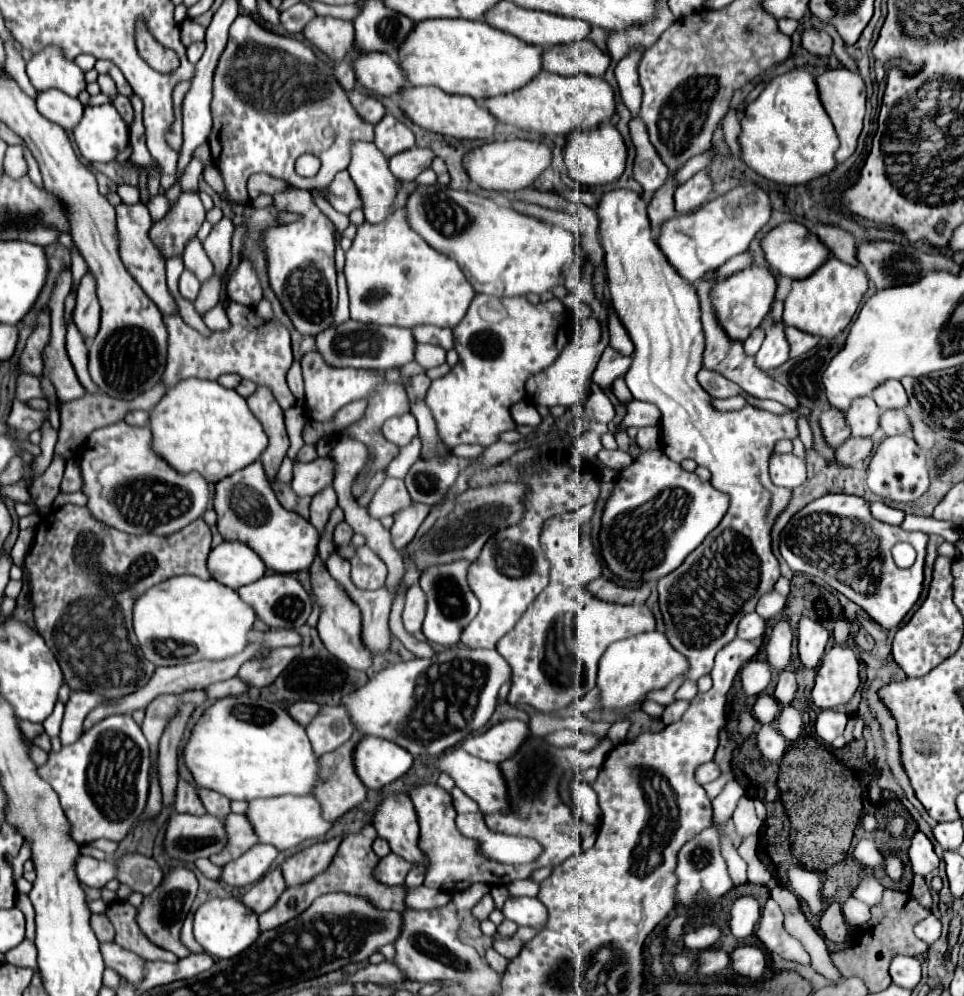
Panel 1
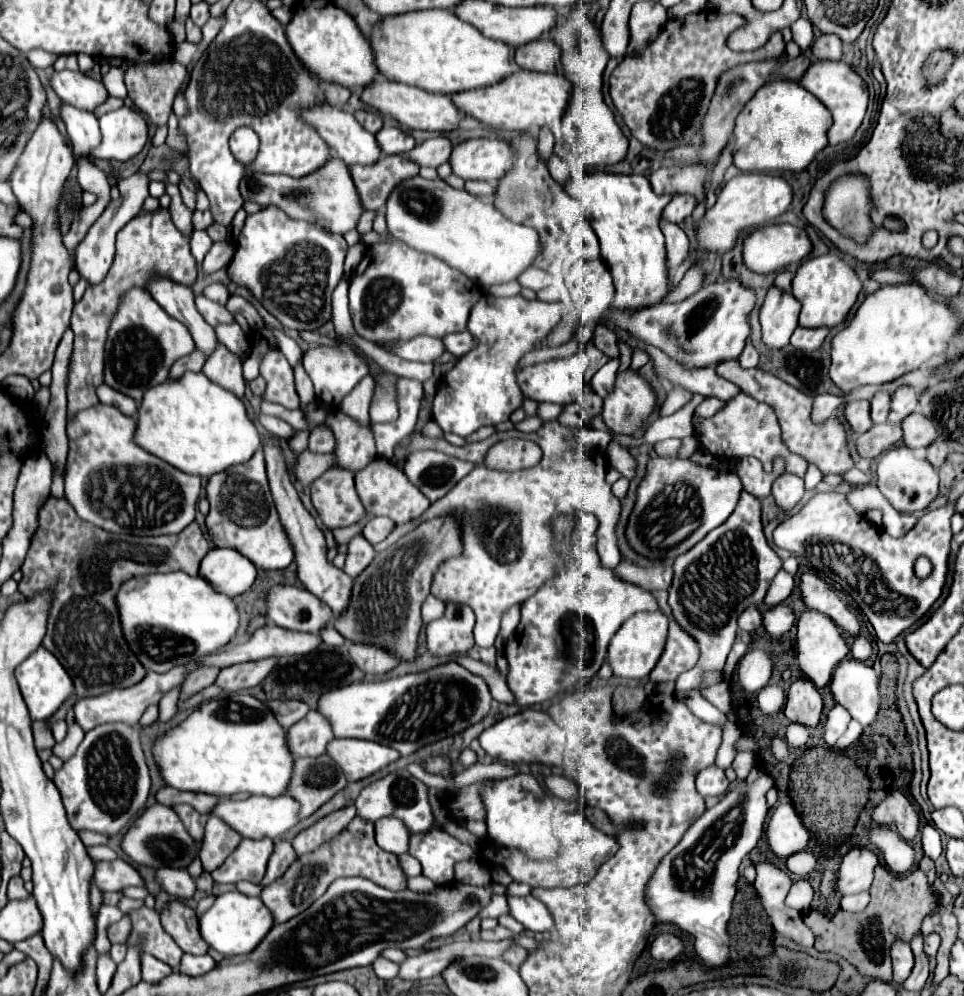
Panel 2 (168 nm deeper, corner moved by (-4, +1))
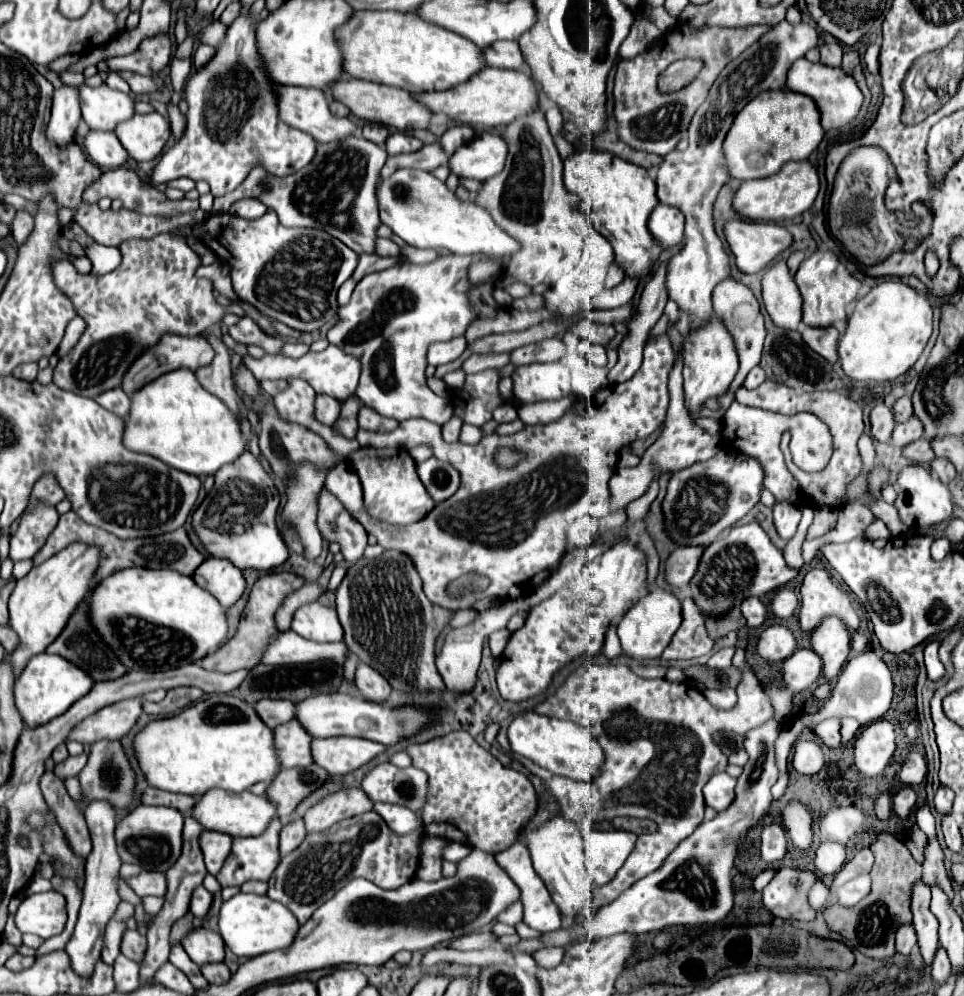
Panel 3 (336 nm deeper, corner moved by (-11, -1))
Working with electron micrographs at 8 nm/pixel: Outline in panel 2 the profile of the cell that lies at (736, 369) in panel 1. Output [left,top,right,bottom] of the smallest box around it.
[716,360,854,474]

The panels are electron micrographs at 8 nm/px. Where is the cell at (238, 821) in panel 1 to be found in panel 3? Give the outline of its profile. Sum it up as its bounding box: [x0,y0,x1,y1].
[201,830,233,876]

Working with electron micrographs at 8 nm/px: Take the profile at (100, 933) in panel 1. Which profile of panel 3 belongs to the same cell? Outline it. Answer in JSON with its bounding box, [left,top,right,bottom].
[121,930,145,962]

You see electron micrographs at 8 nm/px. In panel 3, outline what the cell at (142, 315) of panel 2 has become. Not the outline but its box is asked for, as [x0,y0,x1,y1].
[121,334,213,394]

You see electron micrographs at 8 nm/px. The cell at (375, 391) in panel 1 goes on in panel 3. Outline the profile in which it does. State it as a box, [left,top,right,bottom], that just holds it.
[243,344,361,402]

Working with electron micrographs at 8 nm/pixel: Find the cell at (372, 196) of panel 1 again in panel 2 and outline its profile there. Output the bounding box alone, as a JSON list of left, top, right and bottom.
[300,104,382,164]

